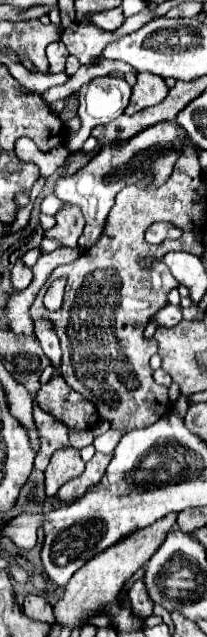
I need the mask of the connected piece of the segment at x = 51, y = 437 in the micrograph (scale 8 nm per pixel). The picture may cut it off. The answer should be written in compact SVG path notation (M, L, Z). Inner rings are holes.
M38 406L34 408L34 420L38 426L40 440L42 440L42 446L40 446L40 452L36 458L36 468L44 472L52 454L58 448L70 448L68 428L64 424L60 424L58 420L54 420L54 416L50 416L48 412L42 412Z

